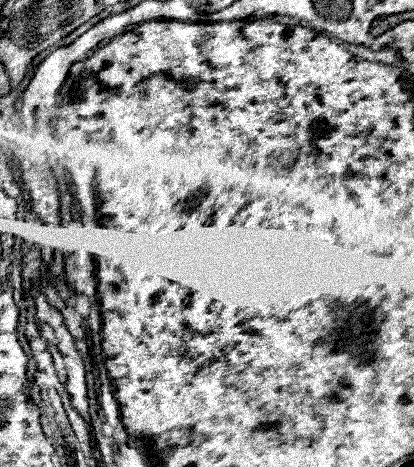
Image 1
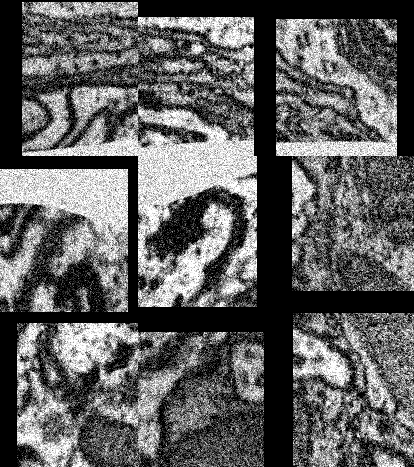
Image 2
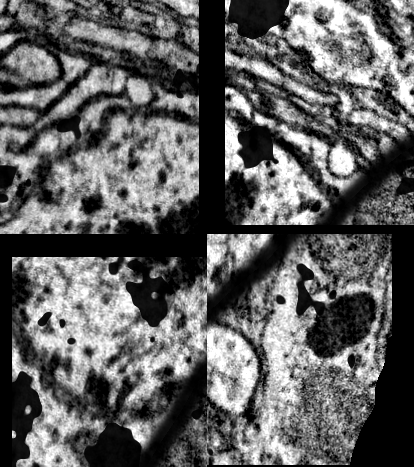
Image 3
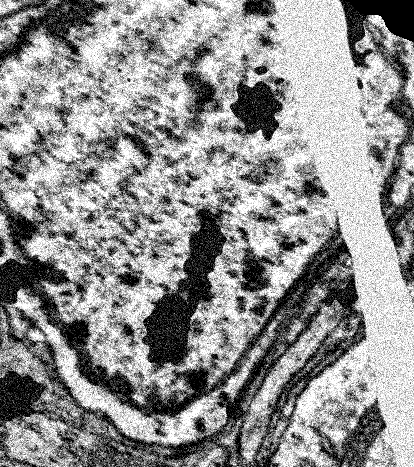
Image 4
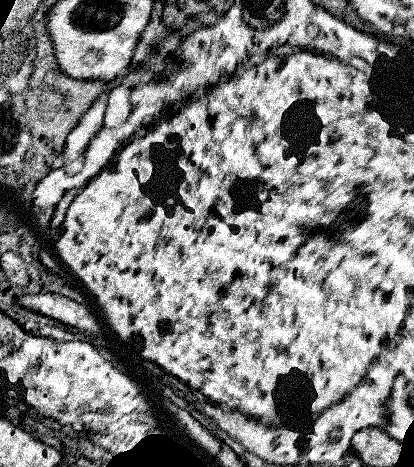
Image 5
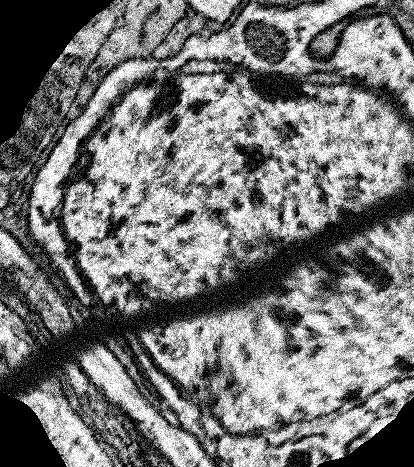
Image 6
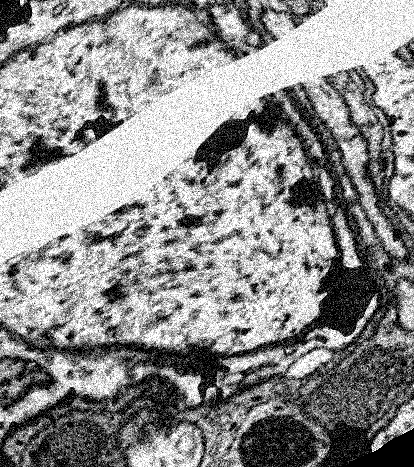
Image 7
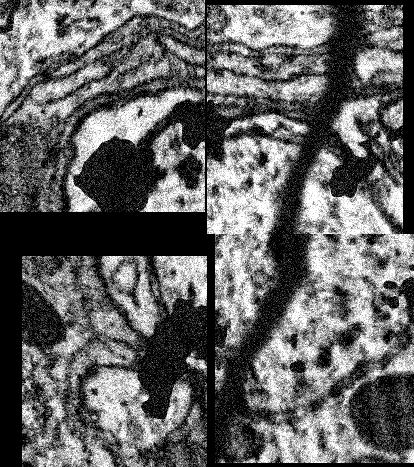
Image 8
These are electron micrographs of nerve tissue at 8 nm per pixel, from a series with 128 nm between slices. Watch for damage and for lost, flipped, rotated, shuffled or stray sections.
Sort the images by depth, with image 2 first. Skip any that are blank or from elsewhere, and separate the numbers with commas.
2, 3, 8, 7, 5, 4, 6, 1

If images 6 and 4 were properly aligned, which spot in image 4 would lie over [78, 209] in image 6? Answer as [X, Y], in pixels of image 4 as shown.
[182, 395]

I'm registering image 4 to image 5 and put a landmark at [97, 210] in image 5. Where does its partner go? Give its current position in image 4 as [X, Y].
[136, 342]

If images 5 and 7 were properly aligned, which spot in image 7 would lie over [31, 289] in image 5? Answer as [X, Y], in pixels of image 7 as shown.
[405, 284]

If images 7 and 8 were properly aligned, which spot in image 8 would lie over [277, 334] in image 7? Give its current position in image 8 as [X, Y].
[141, 273]

